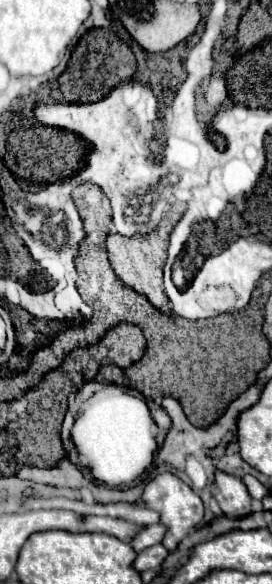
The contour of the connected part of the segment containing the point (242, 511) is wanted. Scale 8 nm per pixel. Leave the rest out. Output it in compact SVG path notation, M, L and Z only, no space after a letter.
M216 471L216 485L216 501L228 519L242 519L244 515L252 513L252 497L238 477Z

